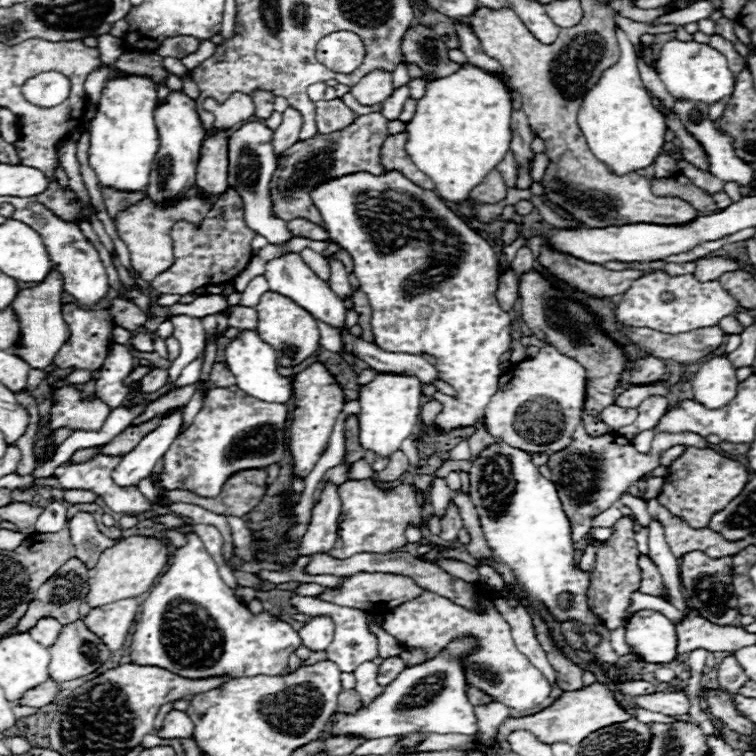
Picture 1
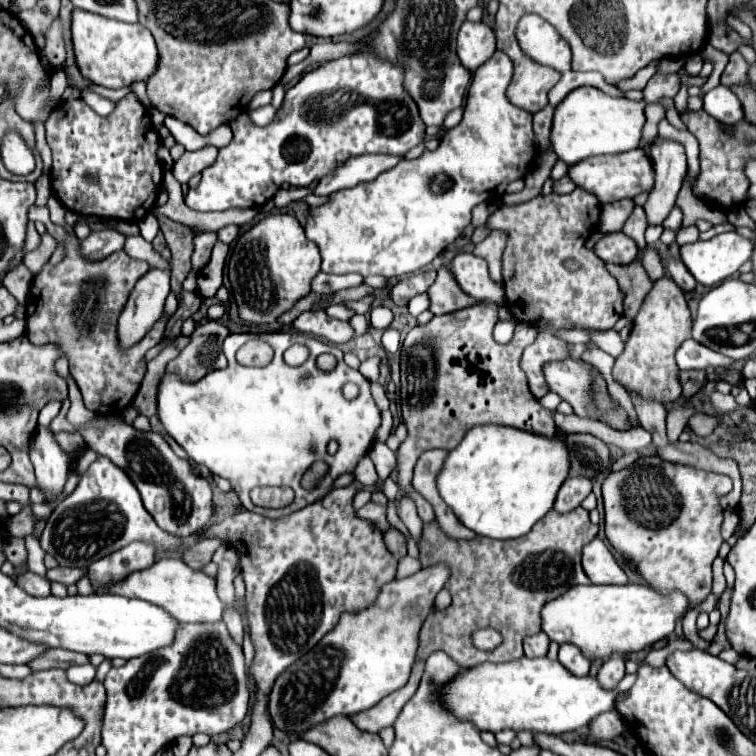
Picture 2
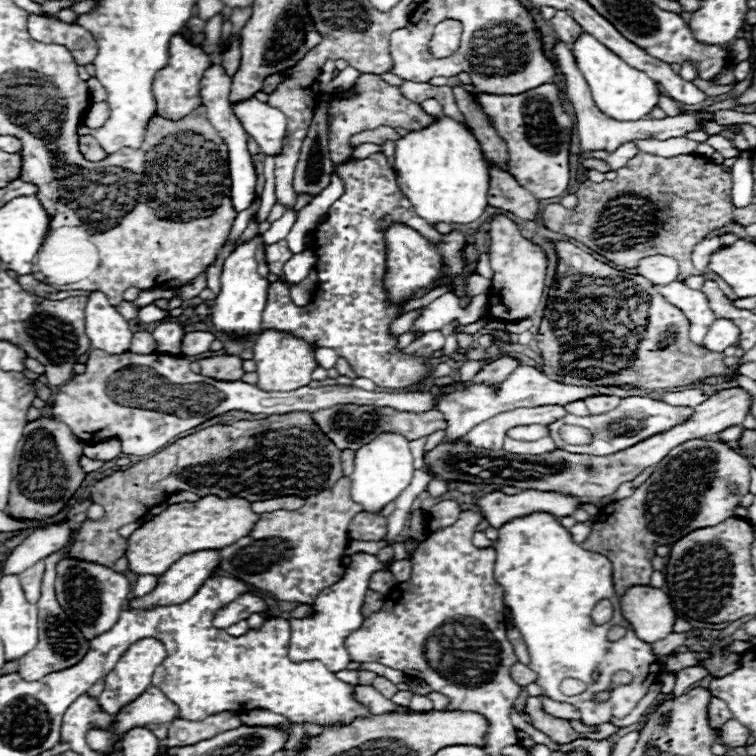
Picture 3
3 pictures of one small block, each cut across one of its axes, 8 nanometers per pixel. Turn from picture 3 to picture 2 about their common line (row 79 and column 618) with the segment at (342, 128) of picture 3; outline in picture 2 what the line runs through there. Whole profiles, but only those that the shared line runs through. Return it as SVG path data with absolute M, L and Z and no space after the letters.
M660 278L654 282L654 288L646 296L642 310L636 316L636 324L630 340L626 342L626 350L616 358L614 378L626 388L636 390L642 396L656 398L664 404L672 404L682 394L680 368L674 360L676 350L684 340L690 338L692 318L688 304L684 300L684 292L670 278Z

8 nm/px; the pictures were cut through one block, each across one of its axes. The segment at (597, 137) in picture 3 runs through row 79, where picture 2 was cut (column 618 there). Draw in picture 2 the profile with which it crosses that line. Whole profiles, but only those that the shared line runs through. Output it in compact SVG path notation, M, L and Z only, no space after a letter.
M596 536L584 548L582 566L592 584L626 584L628 576L608 550L608 546Z

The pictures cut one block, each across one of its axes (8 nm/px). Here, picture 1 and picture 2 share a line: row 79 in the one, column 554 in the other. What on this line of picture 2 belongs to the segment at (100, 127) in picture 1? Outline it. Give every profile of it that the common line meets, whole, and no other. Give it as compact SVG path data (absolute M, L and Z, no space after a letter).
M582 86L570 92L554 110L552 120L552 146L558 158L566 164L578 164L590 156L622 154L640 146L642 128L646 124L644 102L606 96L602 90Z

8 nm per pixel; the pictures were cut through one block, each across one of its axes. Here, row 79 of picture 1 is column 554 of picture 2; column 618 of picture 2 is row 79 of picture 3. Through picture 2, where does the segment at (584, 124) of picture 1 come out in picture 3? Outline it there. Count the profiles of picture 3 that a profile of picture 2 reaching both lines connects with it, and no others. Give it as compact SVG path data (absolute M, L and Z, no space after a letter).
M582 32L580 38L572 44L572 54L576 58L576 66L582 72L584 80L592 90L592 98L596 106L616 118L616 120L640 120L658 104L658 86L646 72L628 66L622 58L618 58L612 50L602 46L594 36Z

